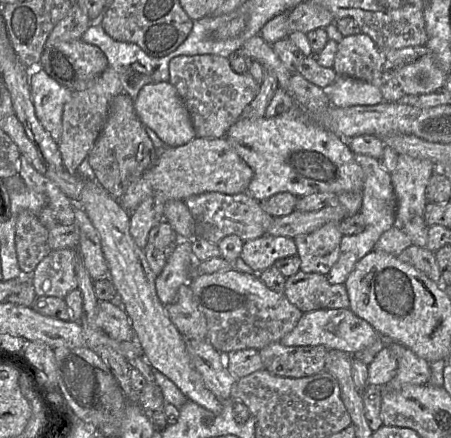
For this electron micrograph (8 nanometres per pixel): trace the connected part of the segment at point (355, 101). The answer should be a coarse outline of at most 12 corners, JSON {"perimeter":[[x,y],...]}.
{"perimeter":[[346,76],[324,90],[332,106],[376,105],[378,87]]}

